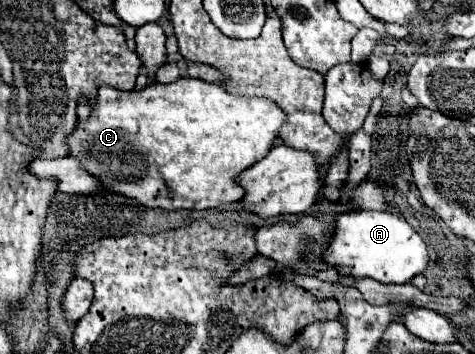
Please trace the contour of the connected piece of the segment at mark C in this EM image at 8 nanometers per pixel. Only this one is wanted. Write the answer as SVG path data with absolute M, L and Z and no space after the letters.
M179 79L169 85L151 83L141 91L129 93L101 85L91 103L91 115L87 121L77 121L77 129L67 137L67 147L69 157L79 157L83 169L95 175L105 191L131 197L151 209L203 211L243 199L243 189L235 177L255 161L261 161L279 143L277 129L285 119L285 113L273 101L231 95L221 83Z

